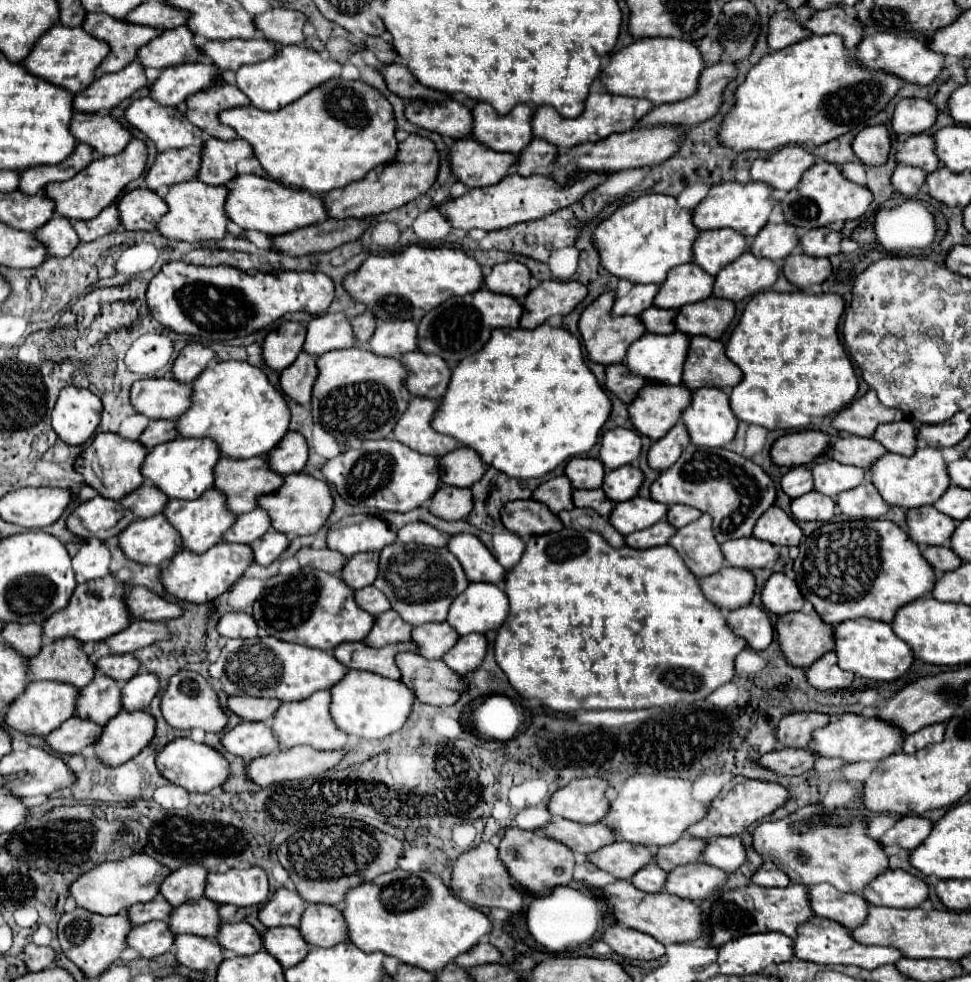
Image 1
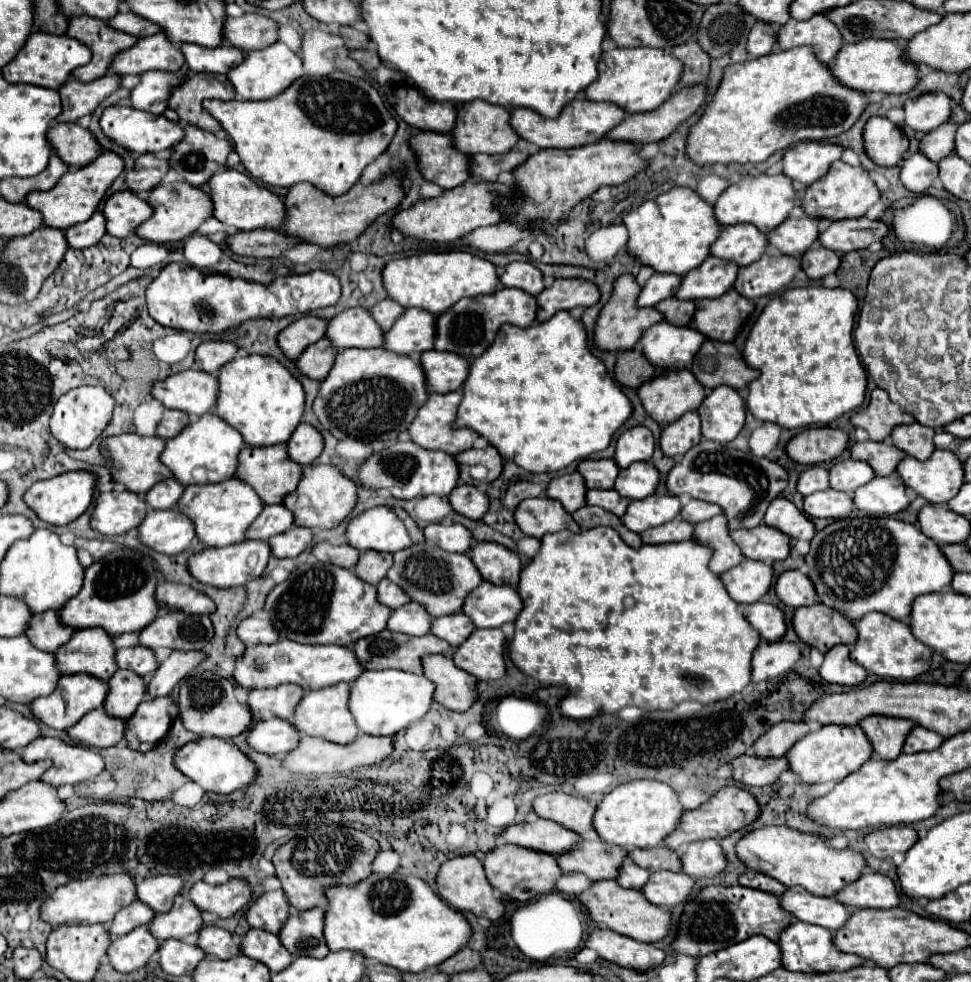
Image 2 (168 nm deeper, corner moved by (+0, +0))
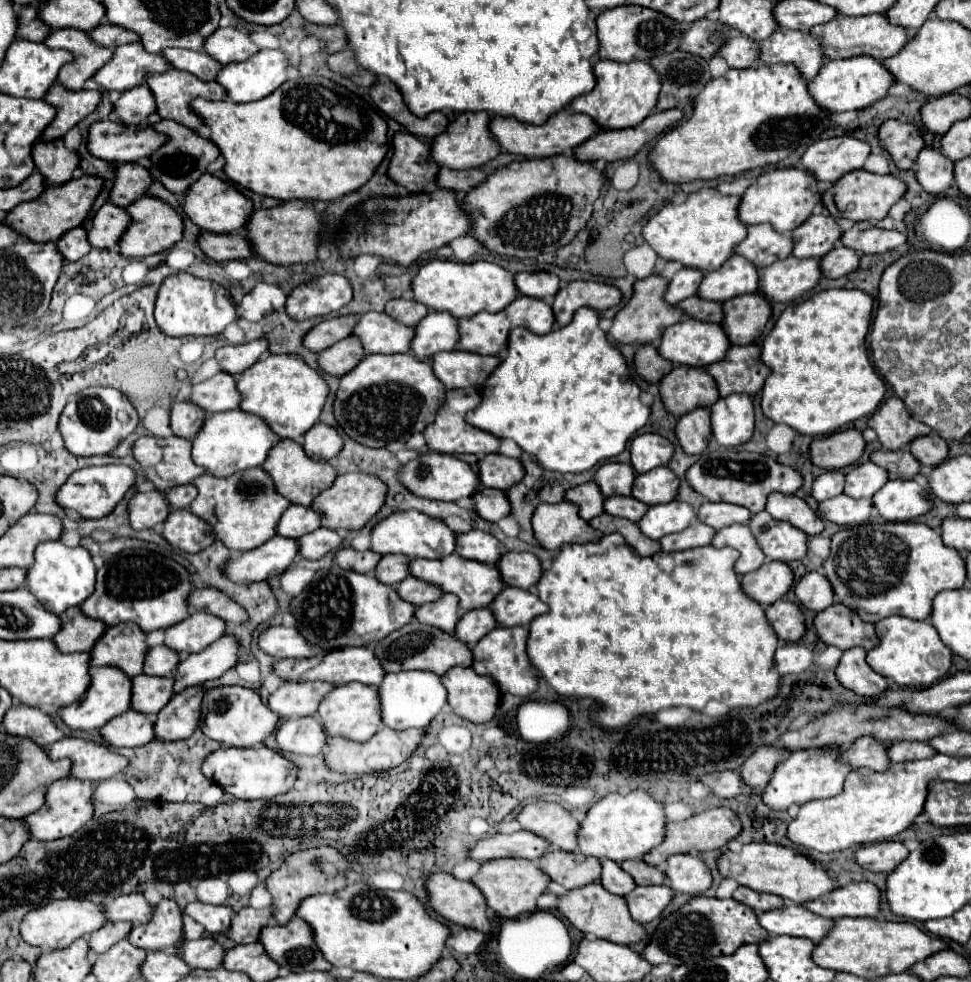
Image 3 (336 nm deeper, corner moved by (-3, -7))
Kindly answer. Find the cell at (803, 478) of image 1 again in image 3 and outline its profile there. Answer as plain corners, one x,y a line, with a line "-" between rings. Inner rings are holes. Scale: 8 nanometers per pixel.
825,472
813,482
813,496
837,496
843,492
845,476
841,472

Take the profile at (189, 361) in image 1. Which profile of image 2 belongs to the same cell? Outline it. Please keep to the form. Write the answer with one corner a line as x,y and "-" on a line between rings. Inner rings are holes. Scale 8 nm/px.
204,341
196,349
196,363
194,367
218,375
222,365
232,361
238,355
238,345
234,341

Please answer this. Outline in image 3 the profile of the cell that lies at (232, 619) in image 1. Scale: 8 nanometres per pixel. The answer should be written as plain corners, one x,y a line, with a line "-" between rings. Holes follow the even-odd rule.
269,626
259,634
259,648
273,656
275,660
281,658
305,658
313,656
315,652
307,644
307,640
295,630
287,626

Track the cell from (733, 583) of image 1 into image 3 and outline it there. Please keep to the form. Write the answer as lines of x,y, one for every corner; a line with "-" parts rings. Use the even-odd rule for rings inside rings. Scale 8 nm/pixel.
767,560
755,572
741,576
743,594
759,602
761,606
769,606
781,596
785,596
791,584
793,584
793,574
789,566
781,562
771,562
771,560

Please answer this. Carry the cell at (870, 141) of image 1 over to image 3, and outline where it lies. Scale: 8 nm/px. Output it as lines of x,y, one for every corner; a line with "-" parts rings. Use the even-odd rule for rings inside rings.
887,120
879,128
879,140
899,170
913,168
915,158
923,148
921,130
915,124
899,120

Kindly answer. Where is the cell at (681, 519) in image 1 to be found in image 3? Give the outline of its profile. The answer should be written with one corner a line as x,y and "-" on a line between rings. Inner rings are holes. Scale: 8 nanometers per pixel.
705,502
697,510
697,520
711,526
711,528
723,528
729,524
747,524
751,518
751,512
741,506
725,504
725,502

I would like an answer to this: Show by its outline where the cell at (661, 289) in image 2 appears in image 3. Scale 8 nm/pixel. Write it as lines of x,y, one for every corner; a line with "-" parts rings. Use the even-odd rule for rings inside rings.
681,268
667,284
667,292
663,296
665,302
677,304
677,302
693,296
701,278
703,278
703,272
693,272
693,268

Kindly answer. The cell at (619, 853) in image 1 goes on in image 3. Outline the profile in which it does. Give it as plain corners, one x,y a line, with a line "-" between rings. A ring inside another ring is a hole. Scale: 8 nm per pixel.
551,850
541,858
539,866
567,890
581,888
583,884
593,884
601,876
601,860
589,858
581,852

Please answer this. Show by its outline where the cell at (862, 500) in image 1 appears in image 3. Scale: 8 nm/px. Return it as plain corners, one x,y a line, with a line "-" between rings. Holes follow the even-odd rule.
891,480
873,496
873,506
889,522
907,522
925,514
933,502
929,490
915,480

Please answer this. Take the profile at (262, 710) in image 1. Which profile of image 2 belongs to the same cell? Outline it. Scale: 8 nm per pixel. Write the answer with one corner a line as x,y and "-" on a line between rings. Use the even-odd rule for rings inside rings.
278,685
274,689
252,689
248,705
252,711
266,711
282,719
292,719
304,689
300,685

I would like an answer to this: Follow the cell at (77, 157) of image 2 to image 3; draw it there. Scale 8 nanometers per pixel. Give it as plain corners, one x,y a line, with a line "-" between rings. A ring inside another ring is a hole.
39,140
33,146
33,162
49,184
65,184
71,180
73,170
79,168
79,156
73,150
67,150
63,140

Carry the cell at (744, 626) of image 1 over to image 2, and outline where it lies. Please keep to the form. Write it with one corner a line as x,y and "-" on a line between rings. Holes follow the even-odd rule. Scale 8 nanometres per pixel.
752,603
744,607
746,611
746,619
750,621
750,625
766,639
766,641
780,641
786,633
786,615
782,609
778,609
776,605
768,605
768,603

